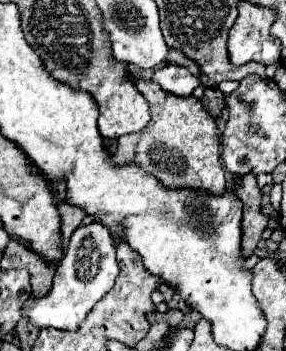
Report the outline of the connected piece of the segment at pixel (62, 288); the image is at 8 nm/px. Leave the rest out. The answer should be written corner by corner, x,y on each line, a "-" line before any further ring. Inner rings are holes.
99,222
81,226
73,232
69,250
59,262
51,292
43,298
29,298
23,306
23,316
41,328
49,326
57,330
77,330
91,308
113,288
117,270
119,266
115,260
115,246
109,230

